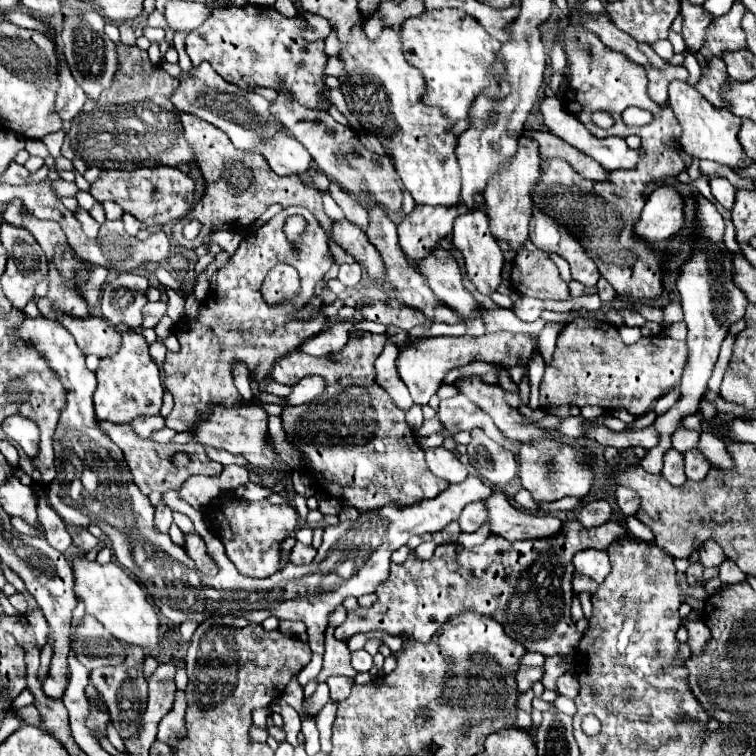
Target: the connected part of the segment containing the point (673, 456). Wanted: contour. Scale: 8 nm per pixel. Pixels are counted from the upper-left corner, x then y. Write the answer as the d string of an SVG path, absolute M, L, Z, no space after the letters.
M677 450L665 452L661 476L663 476L669 484L673 484L673 486L681 486L681 484L687 480L687 478L685 478L685 472L683 472L683 456L681 456Z

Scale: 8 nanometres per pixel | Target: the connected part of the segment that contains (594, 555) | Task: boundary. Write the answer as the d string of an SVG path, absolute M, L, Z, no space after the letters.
M589 548L589 550L577 552L573 556L573 564L575 564L575 574L585 574L585 576L593 578L597 584L601 584L605 580L605 576L611 572L607 552L603 552L603 550Z

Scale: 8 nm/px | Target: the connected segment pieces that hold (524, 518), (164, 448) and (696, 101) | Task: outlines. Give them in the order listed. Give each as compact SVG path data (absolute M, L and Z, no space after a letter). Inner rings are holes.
M495 490L489 500L485 500L485 506L489 510L489 522L493 534L499 534L511 542L555 538L563 530L563 520L551 514L529 514L517 510L499 490Z
M99 420L97 422L99 430L103 434L107 434L125 454L125 462L133 474L133 482L137 484L137 488L145 494L151 494L153 490L159 490L159 492L167 492L171 488L181 488L183 482L187 480L187 476L193 474L193 468L185 466L185 468L177 468L171 464L171 456L181 450L177 444L159 444L159 442L153 442L153 440L145 440L145 438L139 438L137 432L131 428L131 426L117 426L117 424L109 424L105 420ZM143 482L147 484L143 488Z
M673 80L669 84L669 106L673 108L683 134L681 146L689 156L699 156L705 160L713 160L725 166L749 166L751 160L745 154L743 146L737 142L737 130L741 126L741 118L731 114L729 110L717 110L707 98L703 98L691 84Z

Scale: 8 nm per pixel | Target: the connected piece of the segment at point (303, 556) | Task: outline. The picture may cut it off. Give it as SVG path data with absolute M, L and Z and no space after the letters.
M301 542L295 544L295 548L291 550L291 562L297 564L297 566L305 566L305 564L311 564L313 558L315 558L315 548L313 546L303 546Z

